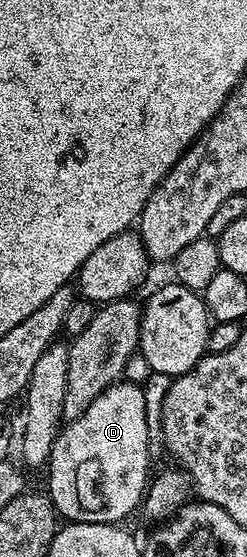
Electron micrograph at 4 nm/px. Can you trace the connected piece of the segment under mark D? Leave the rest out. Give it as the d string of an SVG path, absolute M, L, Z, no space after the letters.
M126 383L108 386L80 418L59 431L54 442L48 461L48 495L54 511L67 521L118 524L143 503L146 471L150 468L150 424L146 421L145 394Z

